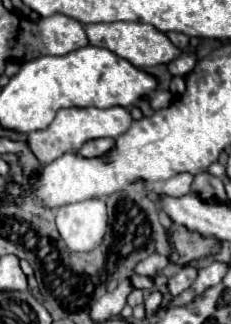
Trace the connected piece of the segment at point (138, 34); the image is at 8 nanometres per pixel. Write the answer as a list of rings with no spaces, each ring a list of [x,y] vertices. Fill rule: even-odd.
[[[123,21],[95,23],[95,25],[87,25],[85,31],[87,31],[91,45],[105,47],[105,49],[113,51],[115,55],[119,55],[121,59],[129,61],[131,65],[135,65],[139,69],[155,67],[155,65],[167,65],[181,55],[181,51],[167,39],[165,33],[157,31],[153,25],[147,25],[147,23],[123,23]]]

